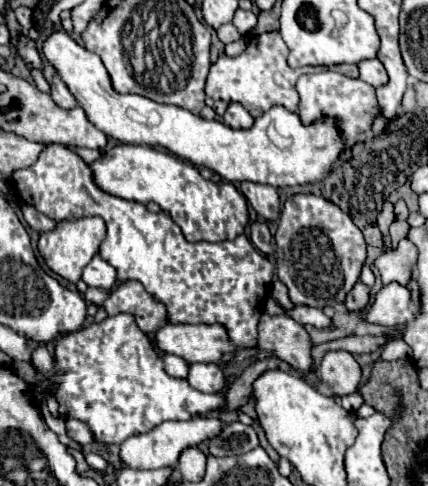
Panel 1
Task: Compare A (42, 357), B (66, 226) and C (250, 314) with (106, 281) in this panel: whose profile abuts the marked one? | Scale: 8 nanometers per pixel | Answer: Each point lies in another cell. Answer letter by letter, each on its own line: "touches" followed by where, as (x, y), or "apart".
A: apart
B: touches (87, 264)
C: touches (110, 265)

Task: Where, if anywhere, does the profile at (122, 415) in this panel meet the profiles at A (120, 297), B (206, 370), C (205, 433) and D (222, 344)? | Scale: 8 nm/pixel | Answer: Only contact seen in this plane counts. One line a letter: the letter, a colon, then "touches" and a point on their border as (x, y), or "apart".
A: touches (134, 320)
B: touches (202, 391)
C: touches (166, 421)
D: touches (155, 346)

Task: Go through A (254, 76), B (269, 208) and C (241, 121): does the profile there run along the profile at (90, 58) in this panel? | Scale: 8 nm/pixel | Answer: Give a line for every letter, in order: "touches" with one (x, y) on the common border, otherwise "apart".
A: touches (277, 105)
B: touches (259, 183)
C: touches (234, 127)

